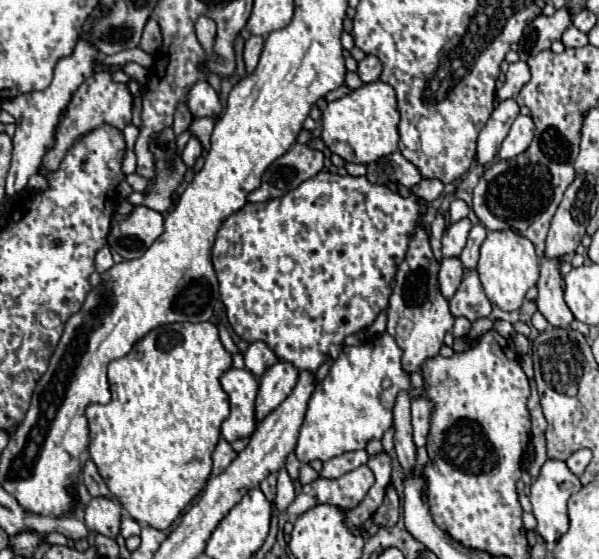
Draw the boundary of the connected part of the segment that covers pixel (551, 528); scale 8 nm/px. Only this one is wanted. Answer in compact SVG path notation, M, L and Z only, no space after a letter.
M546 461L542 465L538 479L530 487L530 503L532 503L532 513L538 521L536 531L542 535L542 539L546 543L556 543L568 531L570 519L568 519L566 503L568 503L570 495L578 493L580 489L582 489L580 479L566 467L564 461Z

